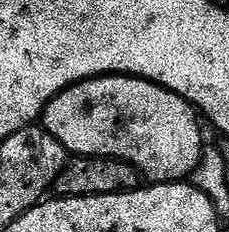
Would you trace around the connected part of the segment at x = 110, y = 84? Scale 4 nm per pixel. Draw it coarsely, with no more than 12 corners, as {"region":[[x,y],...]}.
{"region":[[92,77],[43,128],[78,157],[153,183],[203,152],[192,105],[142,77]]}

